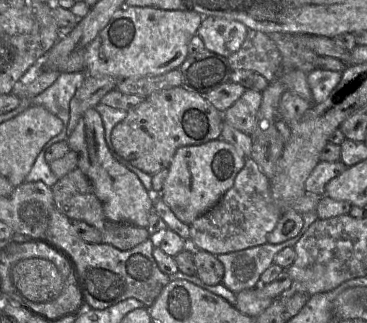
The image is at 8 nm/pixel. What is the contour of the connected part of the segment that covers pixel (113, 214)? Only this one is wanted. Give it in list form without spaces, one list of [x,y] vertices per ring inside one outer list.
[[[88,109],[78,121],[75,129],[67,136],[71,151],[78,155],[78,166],[92,184],[93,190],[103,204],[106,217],[114,222],[128,223],[147,228],[149,214],[154,209],[154,195],[146,190],[136,174],[122,163],[105,139],[105,128],[99,113]]]

